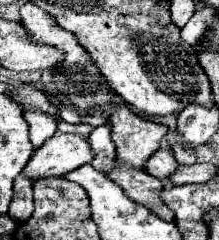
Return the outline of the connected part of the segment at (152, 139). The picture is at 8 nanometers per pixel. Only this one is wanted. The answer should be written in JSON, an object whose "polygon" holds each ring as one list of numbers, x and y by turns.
{"polygon":[[118,107,110,115,116,159,132,167,144,167,146,159,160,149,160,139,168,131,164,125,134,115,128,107]]}

